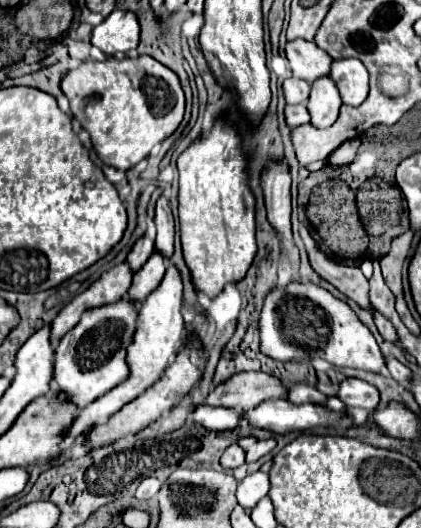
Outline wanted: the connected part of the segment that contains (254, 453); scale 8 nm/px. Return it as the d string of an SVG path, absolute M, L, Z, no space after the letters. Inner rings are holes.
M241 437L239 445L243 447L243 451L247 453L247 463L261 459L265 453L273 451L273 447L277 445L275 439L257 439L257 437Z

